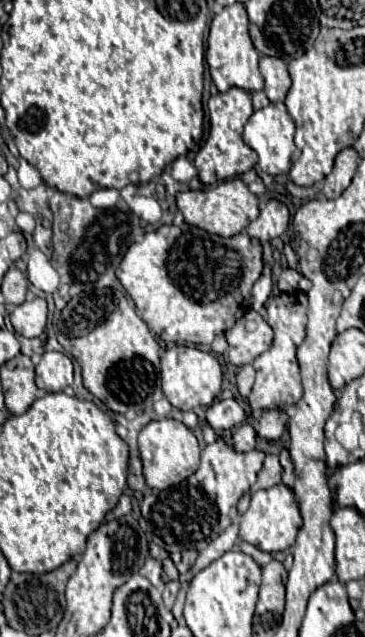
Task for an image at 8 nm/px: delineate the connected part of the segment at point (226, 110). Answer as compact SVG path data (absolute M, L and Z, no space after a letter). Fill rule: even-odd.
M229 89L227 93L219 93L209 99L209 137L205 145L197 151L195 155L195 167L199 171L199 179L205 185L215 185L225 179L233 179L249 169L255 167L257 155L243 143L243 127L253 115L253 105L251 105L251 95L243 89Z

